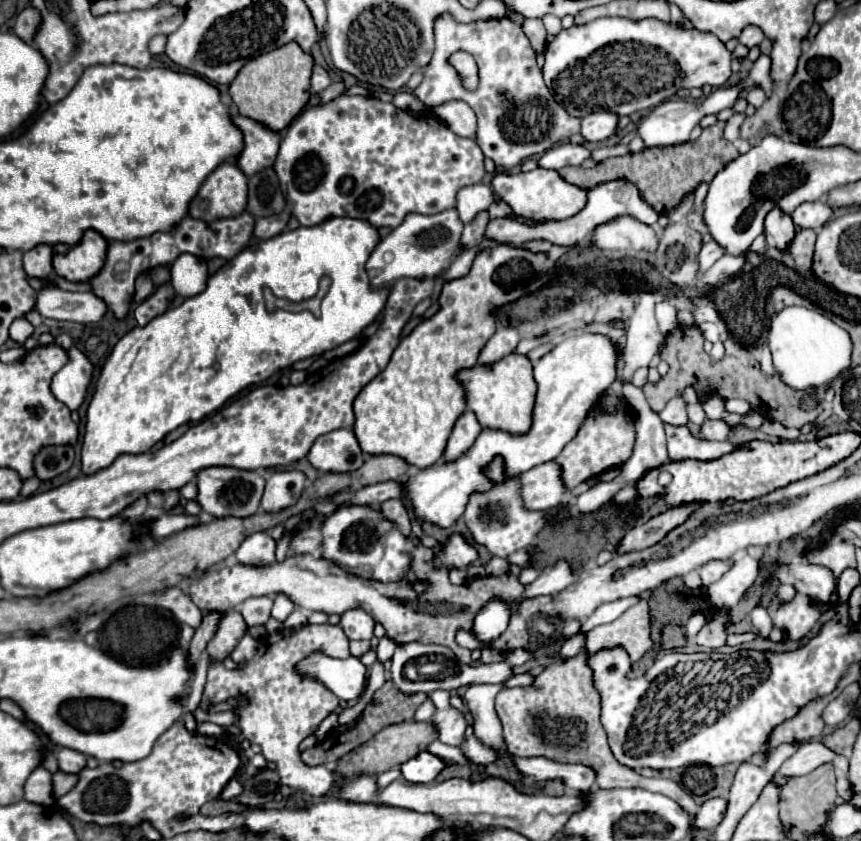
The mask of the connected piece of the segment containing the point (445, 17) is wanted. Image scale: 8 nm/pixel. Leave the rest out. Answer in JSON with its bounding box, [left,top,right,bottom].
[414,14,580,170]

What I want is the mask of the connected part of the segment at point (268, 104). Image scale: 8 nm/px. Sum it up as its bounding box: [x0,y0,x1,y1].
[228,42,314,132]

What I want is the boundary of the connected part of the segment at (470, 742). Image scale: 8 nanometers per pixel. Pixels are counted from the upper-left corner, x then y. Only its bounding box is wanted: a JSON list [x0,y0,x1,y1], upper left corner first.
[460,726,496,766]

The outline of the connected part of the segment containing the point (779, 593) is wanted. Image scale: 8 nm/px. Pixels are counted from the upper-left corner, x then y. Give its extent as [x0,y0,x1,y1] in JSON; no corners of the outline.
[776,584,796,604]

